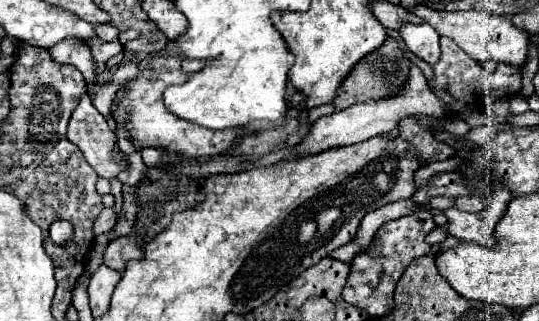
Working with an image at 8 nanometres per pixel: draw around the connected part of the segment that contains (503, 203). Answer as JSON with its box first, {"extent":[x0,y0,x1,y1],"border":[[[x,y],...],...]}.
{"extent":[443,188,513,246],"border":[[[497,188],[497,192],[489,192],[481,196],[487,198],[487,208],[479,214],[469,214],[469,212],[459,212],[459,210],[445,210],[443,214],[449,220],[447,230],[451,236],[463,242],[477,242],[483,246],[493,246],[497,244],[495,226],[501,220],[513,196],[509,196],[509,192],[505,192],[503,188]]]}

